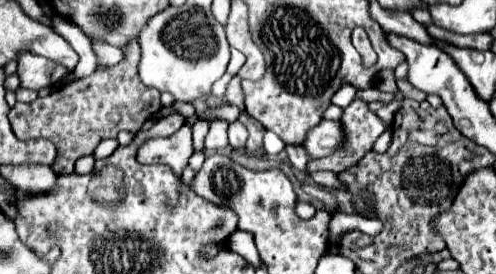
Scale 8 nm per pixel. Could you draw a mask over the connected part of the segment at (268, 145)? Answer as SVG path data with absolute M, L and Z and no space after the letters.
M266 131L266 135L264 135L264 149L266 149L266 155L278 155L280 151L284 151L284 143L282 143L282 139L276 135L276 133L272 133L272 131Z

